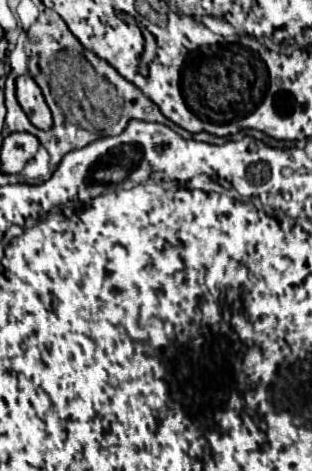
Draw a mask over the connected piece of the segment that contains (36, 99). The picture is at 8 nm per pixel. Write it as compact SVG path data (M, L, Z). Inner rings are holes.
M28 74L16 78L16 100L36 128L40 128L40 130L52 128L50 108L46 106L42 92L38 90L38 84Z

